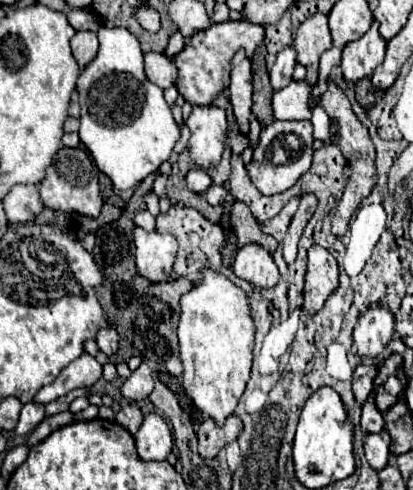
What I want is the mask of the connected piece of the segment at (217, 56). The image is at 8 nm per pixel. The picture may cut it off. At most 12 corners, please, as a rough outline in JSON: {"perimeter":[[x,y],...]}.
{"perimeter":[[226,21],[198,31],[174,57],[190,105],[228,87],[238,49],[252,57],[264,27]]}

